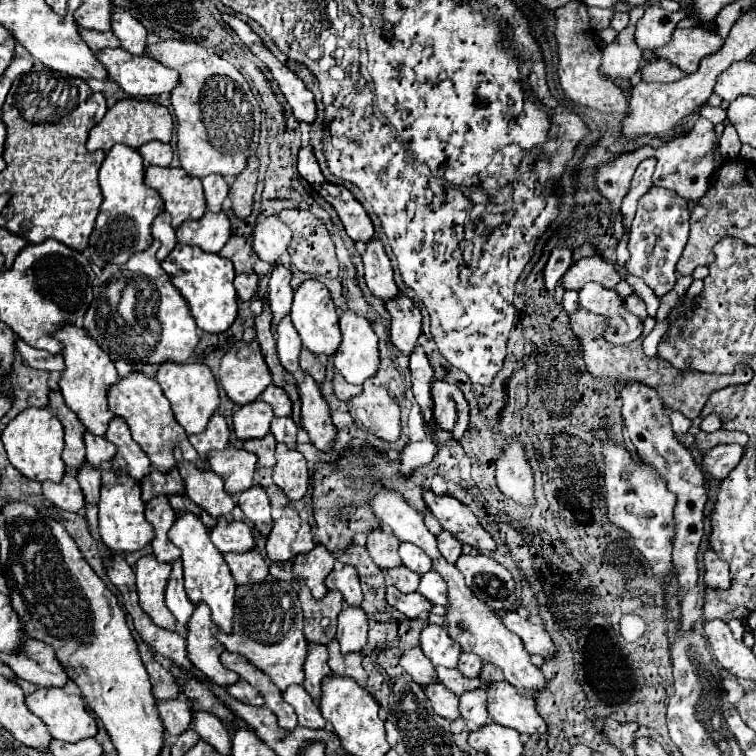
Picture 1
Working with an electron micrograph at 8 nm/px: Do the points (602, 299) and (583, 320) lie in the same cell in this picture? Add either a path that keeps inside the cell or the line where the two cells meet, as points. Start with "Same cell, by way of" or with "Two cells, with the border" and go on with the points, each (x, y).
Two cells, with the border (580, 304), (590, 312), (599, 314), (606, 319), (604, 338), (610, 344), (616, 346), (632, 344), (642, 335)

